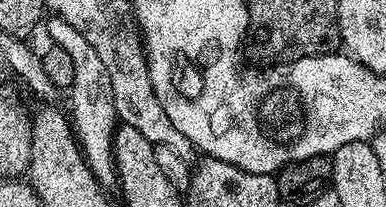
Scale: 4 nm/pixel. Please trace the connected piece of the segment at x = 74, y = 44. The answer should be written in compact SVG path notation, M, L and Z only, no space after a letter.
M51 16L46 19L47 34L50 41L56 46L65 48L69 57L73 59L73 84L69 91L71 97L71 110L69 118L73 123L73 129L78 137L79 145L88 166L95 173L104 187L110 188L116 185L115 153L111 151L111 143L115 136L117 115L115 112L115 97L111 87L111 74L105 68L101 56L97 56L93 44L73 28L65 19Z

